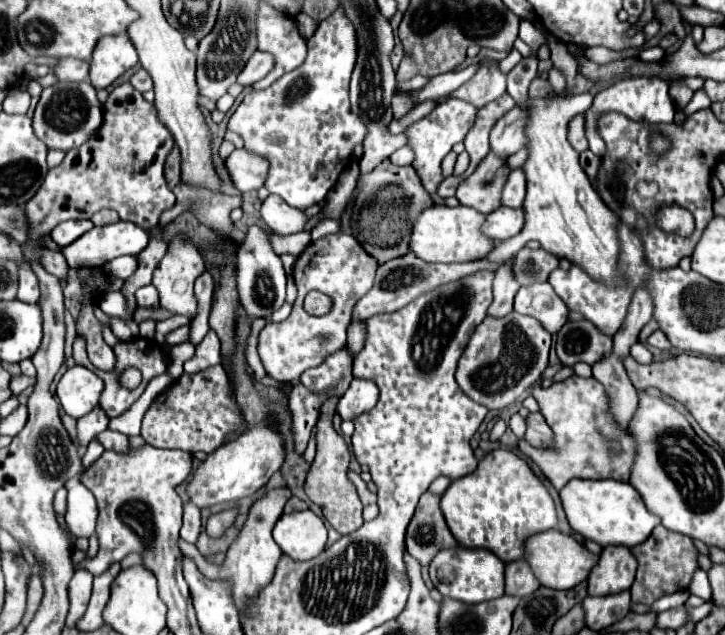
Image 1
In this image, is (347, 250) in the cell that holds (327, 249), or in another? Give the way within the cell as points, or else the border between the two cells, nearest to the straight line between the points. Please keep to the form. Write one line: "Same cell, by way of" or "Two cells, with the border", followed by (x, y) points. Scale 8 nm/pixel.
Same cell, by way of (337, 250)

